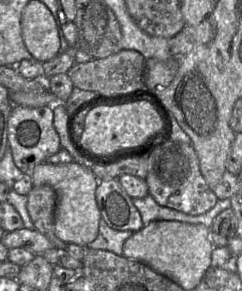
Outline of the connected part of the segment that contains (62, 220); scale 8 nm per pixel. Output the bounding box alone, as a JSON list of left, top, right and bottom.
[30,161,101,247]

